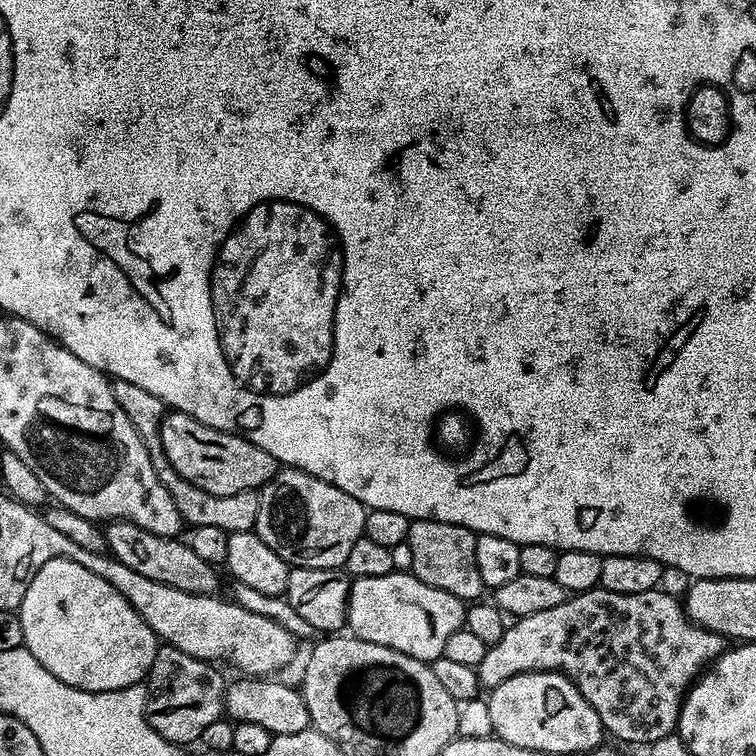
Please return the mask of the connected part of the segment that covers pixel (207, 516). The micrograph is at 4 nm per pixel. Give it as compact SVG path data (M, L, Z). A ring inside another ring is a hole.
M112 380L114 398L118 398L118 406L126 410L130 422L138 430L146 450L150 454L150 462L154 462L154 470L170 490L170 498L174 498L174 506L178 506L178 514L181 521L188 526L222 526L230 534L233 532L251 532L255 529L258 518L258 495L256 492L243 492L242 494L230 494L229 496L219 496L218 494L206 494L206 490L198 490L194 482L186 482L178 470L170 466L170 458L166 458L166 450L162 450L162 438L160 437L160 421L166 415L166 405L155 396L142 390L142 386L134 386L134 382L125 380Z

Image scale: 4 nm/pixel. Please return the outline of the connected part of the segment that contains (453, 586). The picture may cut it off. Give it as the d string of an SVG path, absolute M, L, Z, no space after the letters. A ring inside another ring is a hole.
M413 520L408 526L406 549L412 559L410 571L426 586L434 586L438 590L446 590L446 594L454 594L454 598L465 602L476 602L485 595L486 589L482 577L478 575L478 562L474 559L474 542L477 533L471 532L450 522L437 520Z

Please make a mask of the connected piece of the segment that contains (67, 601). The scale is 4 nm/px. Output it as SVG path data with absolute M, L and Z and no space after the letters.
M54 558L34 574L18 611L24 647L54 674L54 678L66 682L66 686L87 692L123 692L126 686L140 684L147 677L150 666L154 666L158 637L146 626L142 614L138 614L106 578L98 578L98 574L86 570L86 566L78 566L78 562L70 558Z

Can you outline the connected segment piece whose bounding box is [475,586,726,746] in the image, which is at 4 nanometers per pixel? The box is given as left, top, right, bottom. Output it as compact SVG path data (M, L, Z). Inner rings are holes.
M597 586L588 592L577 592L569 595L568 599L562 602L562 606L554 606L551 610L538 610L538 614L513 619L505 627L502 638L498 638L496 644L488 645L486 658L482 658L482 662L475 668L480 679L481 689L497 688L502 682L514 678L519 672L563 672L572 681L574 687L580 691L582 698L586 698L586 702L590 702L590 706L594 706L594 714L598 714L604 731L609 737L617 736L618 739L625 740L628 744L643 744L643 746L652 745L660 738L666 738L675 733L684 693L691 688L692 681L726 650L726 640L717 632L711 632L695 624L689 618L688 613L684 611L683 603L677 597L675 600L670 593L664 591L660 588L652 588L649 592L642 594L614 594L610 590Z

